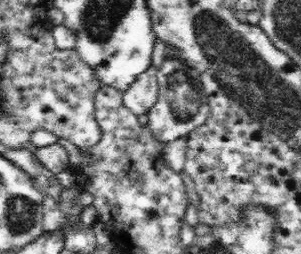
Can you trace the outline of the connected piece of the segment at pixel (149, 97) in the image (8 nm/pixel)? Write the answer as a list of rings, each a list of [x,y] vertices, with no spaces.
[[[150,64],[124,91],[124,103],[136,114],[147,113],[157,99],[158,85],[155,79],[157,70],[155,65]]]

